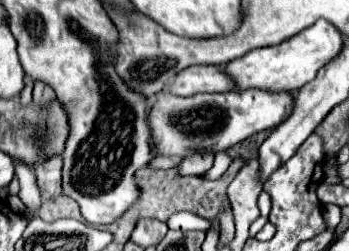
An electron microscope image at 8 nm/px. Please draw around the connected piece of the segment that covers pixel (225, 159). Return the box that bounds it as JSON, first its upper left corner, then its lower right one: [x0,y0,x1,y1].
[204,150,232,180]

